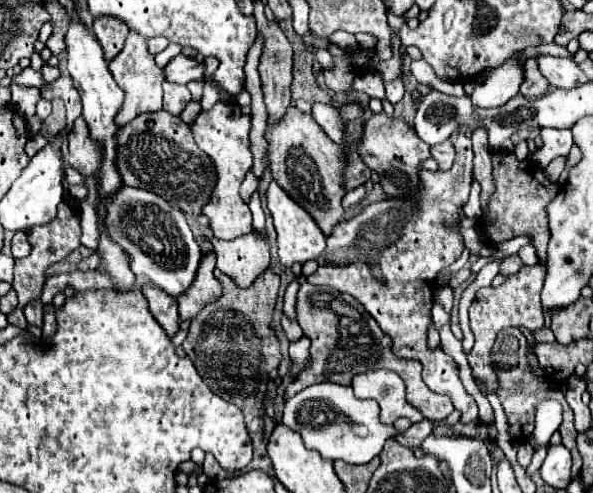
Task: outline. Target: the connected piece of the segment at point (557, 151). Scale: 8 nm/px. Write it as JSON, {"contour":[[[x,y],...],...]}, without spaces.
{"contour":[[[541,128],[539,136],[543,138],[543,148],[539,148],[539,152],[535,152],[531,156],[531,160],[539,166],[539,168],[547,168],[549,162],[557,156],[567,156],[571,146],[573,146],[573,138],[571,138],[571,130],[555,130],[555,128]]]}

